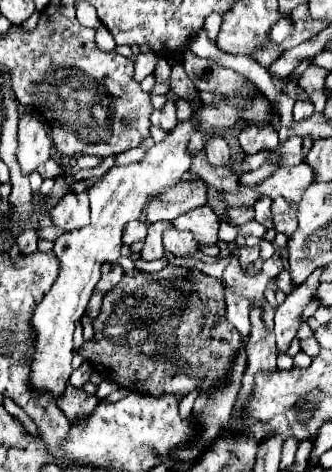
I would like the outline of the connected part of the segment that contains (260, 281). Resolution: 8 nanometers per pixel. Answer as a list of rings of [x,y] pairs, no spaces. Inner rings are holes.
[[[237,247],[231,254],[231,262],[225,268],[222,279],[231,292],[261,304],[268,282],[279,272],[278,263],[269,258],[264,261],[259,274],[254,277],[245,276],[239,264],[239,248]]]

